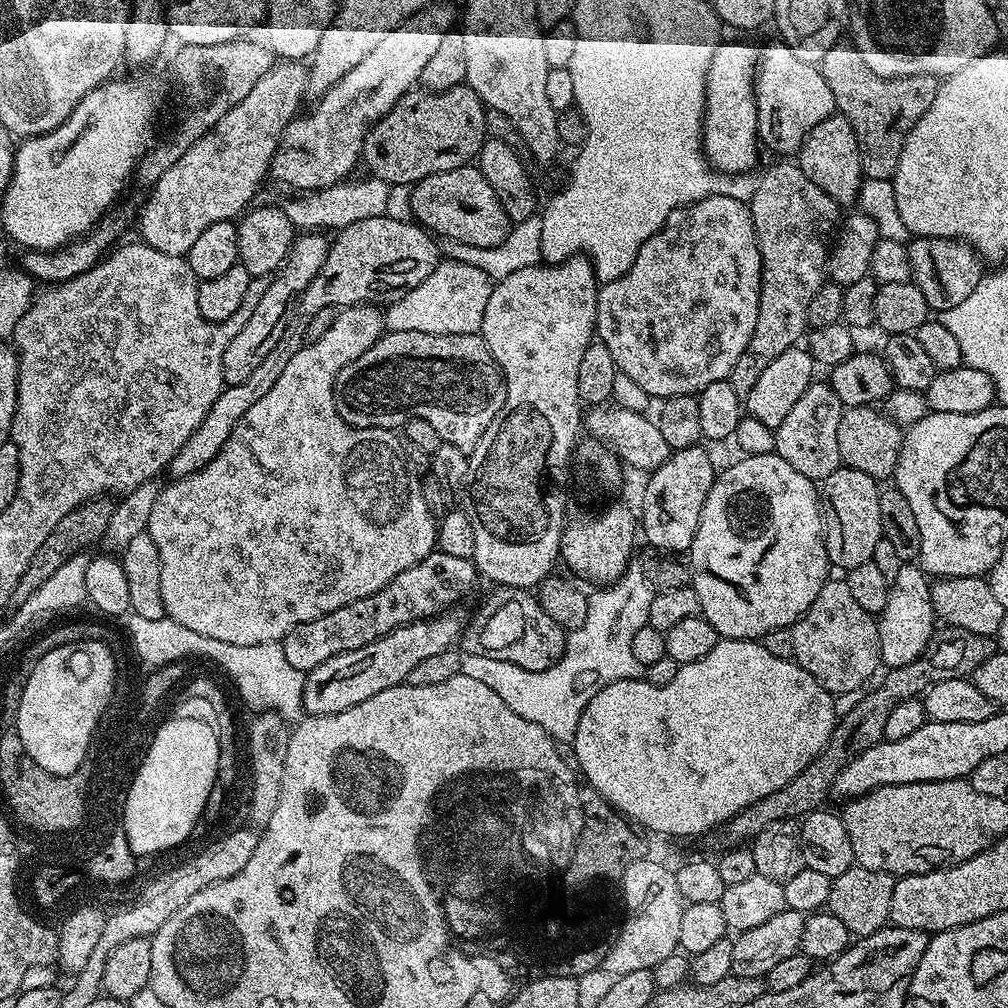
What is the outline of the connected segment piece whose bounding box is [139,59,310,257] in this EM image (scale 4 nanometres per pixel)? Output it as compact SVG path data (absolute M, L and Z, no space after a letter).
M299 60L273 63L271 70L254 82L254 90L238 106L226 110L219 122L158 178L140 212L139 239L162 254L187 257L190 246L214 222L235 221L255 201L260 183L269 175L284 127L301 111L300 99L308 92L309 75Z

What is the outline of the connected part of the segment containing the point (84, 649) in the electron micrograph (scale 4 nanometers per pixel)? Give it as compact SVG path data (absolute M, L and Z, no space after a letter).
M78 641L71 646L58 646L50 650L50 654L43 656L31 670L22 690L21 704L16 710L15 726L26 754L30 754L42 770L50 774L56 771L72 772L76 763L84 757L83 744L92 733L92 719L99 714L102 701L108 700L108 688L114 678L112 662L114 655L102 641Z

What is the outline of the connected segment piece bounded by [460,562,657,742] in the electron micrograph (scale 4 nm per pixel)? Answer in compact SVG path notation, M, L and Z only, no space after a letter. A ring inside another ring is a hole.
M639 562L629 564L626 571L619 580L611 586L600 586L589 591L586 622L579 628L569 631L564 641L564 653L562 658L554 666L550 666L541 672L531 672L522 666L514 666L510 662L498 662L498 658L482 658L481 656L465 655L460 661L461 673L474 682L482 682L485 686L490 686L514 714L522 714L530 722L542 726L546 734L553 740L575 741L578 722L582 718L582 710L606 686L610 686L619 680L639 680L645 675L645 668L634 658L634 653L630 651L630 638L642 630L642 626L647 624L650 614L650 602L654 602L657 589L652 587L650 578L642 570Z

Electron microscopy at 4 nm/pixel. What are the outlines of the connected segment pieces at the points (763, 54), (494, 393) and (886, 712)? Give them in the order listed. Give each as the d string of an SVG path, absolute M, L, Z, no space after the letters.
M783 42L761 47L756 63L756 113L760 142L765 149L777 152L777 157L788 158L799 153L802 142L818 122L836 112L834 94L826 86L819 67L794 55L794 50Z
M385 331L384 335L377 338L367 348L361 352L358 358L354 358L350 362L350 366L346 366L338 375L336 375L336 415L344 419L345 424L352 425L356 430L373 430L372 428L396 428L399 429L407 420L414 418L422 418L426 422L430 422L430 426L434 426L434 430L438 430L441 441L450 446L458 446L465 450L472 449L478 442L478 438L482 438L482 434L486 434L486 426L490 426L496 417L499 416L502 406L506 402L506 382L502 370L498 366L498 362L490 354L490 350L486 346L484 337L477 333L462 334L430 334L430 333L408 333L408 332L392 332Z
M944 626L933 632L932 641L928 643L930 654L920 656L914 662L906 662L906 666L887 669L883 673L884 681L873 692L865 691L862 702L837 719L826 746L812 759L810 766L806 766L806 770L798 774L798 778L794 778L782 790L774 790L774 794L766 794L766 798L742 809L729 818L726 824L720 825L715 833L717 842L721 844L719 847L724 850L739 848L755 840L758 834L762 834L762 830L766 830L766 826L774 822L795 821L810 812L823 809L824 799L833 795L832 787L844 767L854 758L858 758L862 750L870 750L870 746L884 740L886 718L890 718L890 710L894 710L898 702L915 700L938 682L971 677L972 672L978 670L978 666L982 666L982 662L993 656L997 650L993 637L979 636L970 630Z

